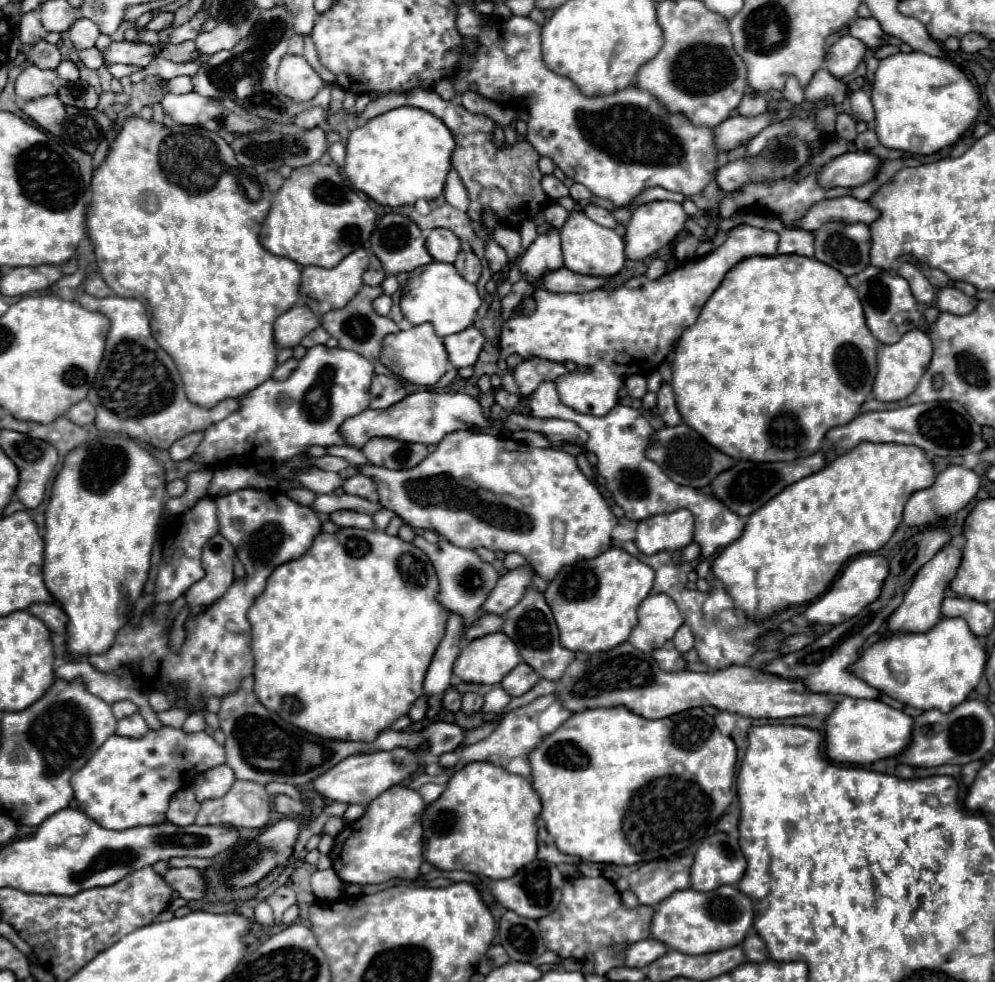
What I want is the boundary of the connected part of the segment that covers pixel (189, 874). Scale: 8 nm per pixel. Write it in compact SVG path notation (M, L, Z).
M169 868L165 880L185 900L205 898L205 870L201 868Z

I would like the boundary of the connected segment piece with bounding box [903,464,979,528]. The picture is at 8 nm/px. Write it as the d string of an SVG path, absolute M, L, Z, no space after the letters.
M951 464L943 472L937 474L933 486L911 494L909 502L905 504L903 522L907 526L919 526L919 528L933 526L937 522L941 522L943 518L947 518L947 516L959 512L961 508L965 508L969 504L969 500L973 500L973 496L977 494L977 490L979 490L979 476L973 470L965 468L965 466Z

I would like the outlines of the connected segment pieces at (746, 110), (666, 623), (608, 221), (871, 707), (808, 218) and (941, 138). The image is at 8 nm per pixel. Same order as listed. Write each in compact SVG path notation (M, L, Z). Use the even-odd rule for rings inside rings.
M749 92L749 94L743 96L743 100L739 104L739 114L743 114L743 116L757 116L763 110L767 110L767 106L769 106L769 100L767 100L765 94Z
M649 594L639 606L639 624L633 628L629 642L641 652L653 652L673 638L683 624L683 616L667 594Z
M587 204L587 206L583 208L583 212L585 212L593 222L597 222L597 224L601 224L601 226L607 226L607 228L615 228L615 226L617 226L617 220L611 216L611 212L605 210L605 208L601 208L601 206L597 206L597 204Z
M843 696L837 708L827 716L825 722L827 756L843 764L871 764L881 758L893 758L905 752L911 744L913 718L903 710L895 710L881 700L855 700Z
M843 196L843 198L831 198L815 204L803 216L803 220L797 222L797 226L813 232L829 220L841 220L845 224L851 224L851 222L873 224L877 218L879 218L879 210L875 210L869 202L857 200L853 196Z
M897 52L893 56L887 56L879 60L879 68L875 72L875 86L871 92L871 100L875 106L875 132L879 142L885 148L893 150L903 150L915 156L927 156L935 154L941 148L947 148L955 144L975 122L979 114L979 94L969 76L955 66L953 62L937 56L929 56L923 52Z

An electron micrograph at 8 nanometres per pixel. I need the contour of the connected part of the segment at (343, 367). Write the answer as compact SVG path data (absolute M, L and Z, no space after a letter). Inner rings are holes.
M313 346L307 354L299 360L299 366L287 380L265 380L263 384L255 386L247 394L239 398L239 408L231 412L227 418L219 420L211 428L205 430L201 444L197 446L191 460L197 466L217 466L217 464L243 464L247 460L259 462L287 462L297 454L303 454L309 446L345 446L345 438L339 434L341 424L361 414L369 408L369 386L373 380L373 364L357 352L343 350L343 348L327 348L327 346Z

